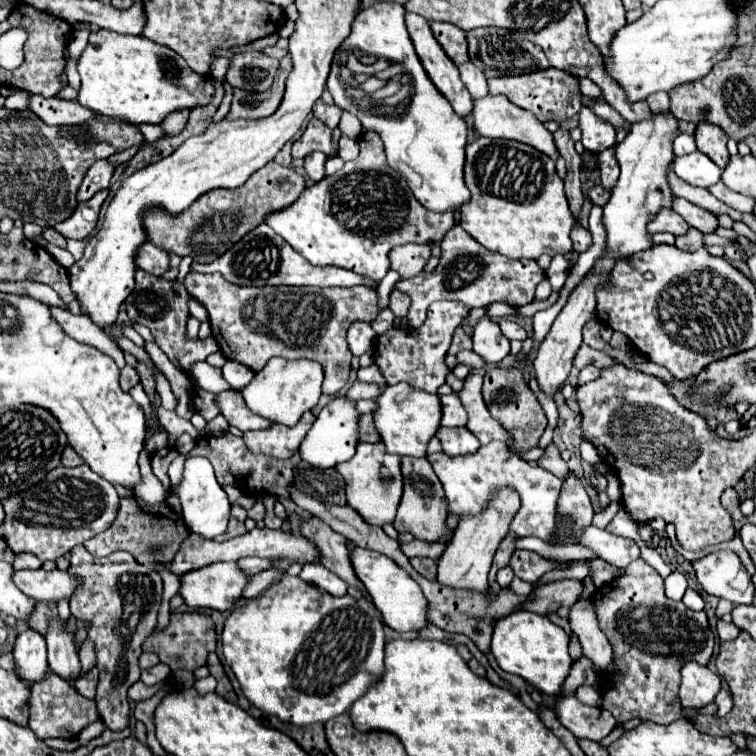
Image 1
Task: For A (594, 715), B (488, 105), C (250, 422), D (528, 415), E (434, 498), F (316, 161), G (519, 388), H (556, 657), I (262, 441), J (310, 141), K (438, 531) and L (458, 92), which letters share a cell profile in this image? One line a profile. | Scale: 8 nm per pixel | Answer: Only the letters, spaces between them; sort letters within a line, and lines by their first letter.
A
B
C
D G
E K
F
H
I
J
L

